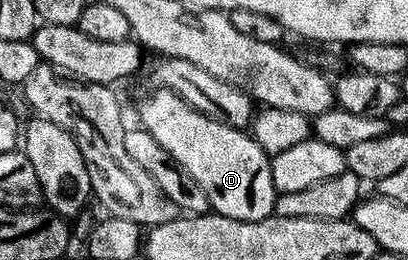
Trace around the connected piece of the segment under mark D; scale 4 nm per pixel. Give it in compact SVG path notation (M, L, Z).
M154 90L138 106L141 129L152 132L183 168L204 188L210 210L232 220L259 222L274 214L271 155L256 144L253 133L225 126L192 108L176 92Z

